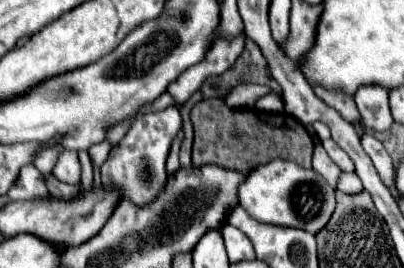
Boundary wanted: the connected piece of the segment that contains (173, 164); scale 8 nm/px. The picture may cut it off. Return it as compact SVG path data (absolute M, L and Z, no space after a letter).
M183 129L179 131L177 138L173 141L171 146L171 150L169 152L169 156L166 162L166 169L168 176L174 175L177 170L180 168L180 161L179 161L179 150L181 146L181 142L184 138Z

